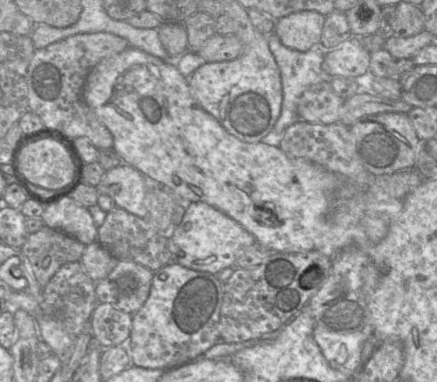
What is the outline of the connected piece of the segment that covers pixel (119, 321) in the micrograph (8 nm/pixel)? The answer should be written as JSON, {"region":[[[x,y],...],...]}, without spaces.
{"region":[[[98,302],[90,318],[94,342],[101,348],[120,345],[130,336],[132,314],[110,303]]]}

